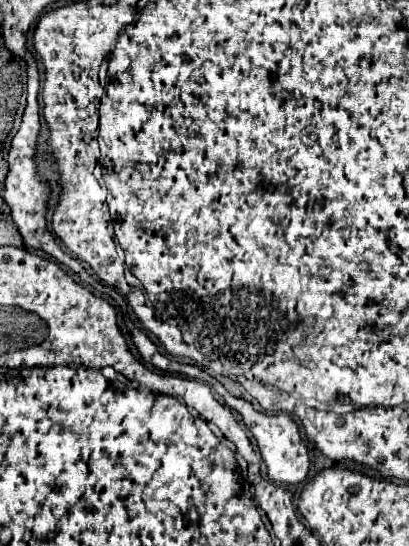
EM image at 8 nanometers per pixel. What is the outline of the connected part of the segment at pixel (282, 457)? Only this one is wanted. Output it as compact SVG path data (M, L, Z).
M221 386L221 396L233 410L237 410L243 416L243 422L253 432L253 436L257 440L257 446L259 446L259 452L263 456L263 462L267 466L269 478L275 480L275 482L283 482L283 484L299 484L299 482L303 482L307 478L307 474L309 474L311 460L309 460L309 448L303 442L303 438L299 434L299 426L295 424L295 420L285 412L279 412L279 414L259 412L259 410L253 408L251 402L231 396L223 386Z

